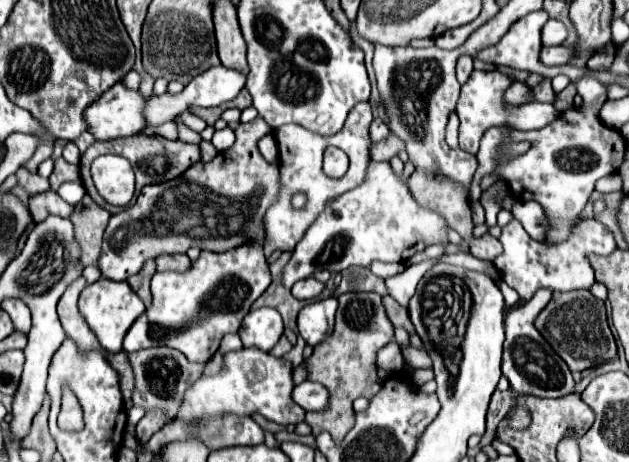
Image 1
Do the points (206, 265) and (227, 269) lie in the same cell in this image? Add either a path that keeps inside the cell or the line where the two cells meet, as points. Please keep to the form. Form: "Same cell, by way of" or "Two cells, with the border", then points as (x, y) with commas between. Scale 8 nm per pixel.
Same cell, by way of (217, 271)

